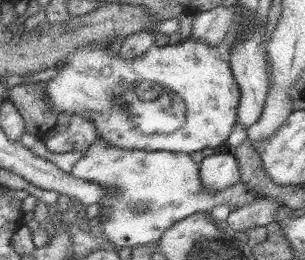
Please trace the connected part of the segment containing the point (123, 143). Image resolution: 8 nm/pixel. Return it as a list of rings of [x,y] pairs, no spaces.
[[[187,37],[183,42],[174,45],[165,45],[164,47],[154,45],[143,55],[134,55],[132,58],[120,57],[120,53],[110,51],[108,47],[84,47],[78,49],[76,53],[68,55],[68,59],[64,64],[57,65],[62,67],[60,71],[49,79],[44,87],[43,102],[56,114],[66,113],[68,115],[79,115],[89,120],[94,120],[96,130],[98,130],[98,137],[106,140],[108,144],[122,148],[124,150],[144,150],[148,152],[154,151],[170,151],[170,152],[184,152],[190,154],[191,152],[198,152],[204,148],[216,148],[222,146],[228,140],[231,132],[236,129],[237,105],[240,100],[240,88],[234,78],[232,68],[227,58],[219,53],[217,47],[210,46],[204,41]]]

